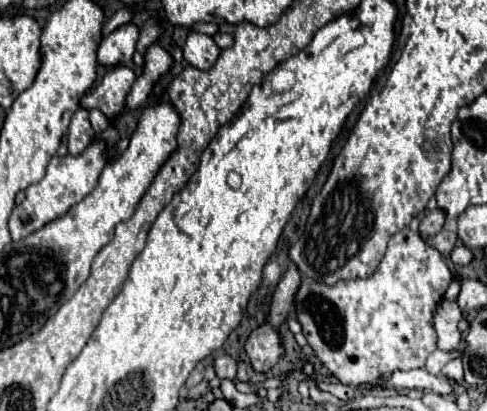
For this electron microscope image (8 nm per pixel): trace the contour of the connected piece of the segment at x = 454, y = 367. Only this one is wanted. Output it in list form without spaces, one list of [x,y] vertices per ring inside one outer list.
[[[452,359],[444,365],[442,369],[442,375],[454,383],[460,383],[462,381],[462,361],[460,359]]]

